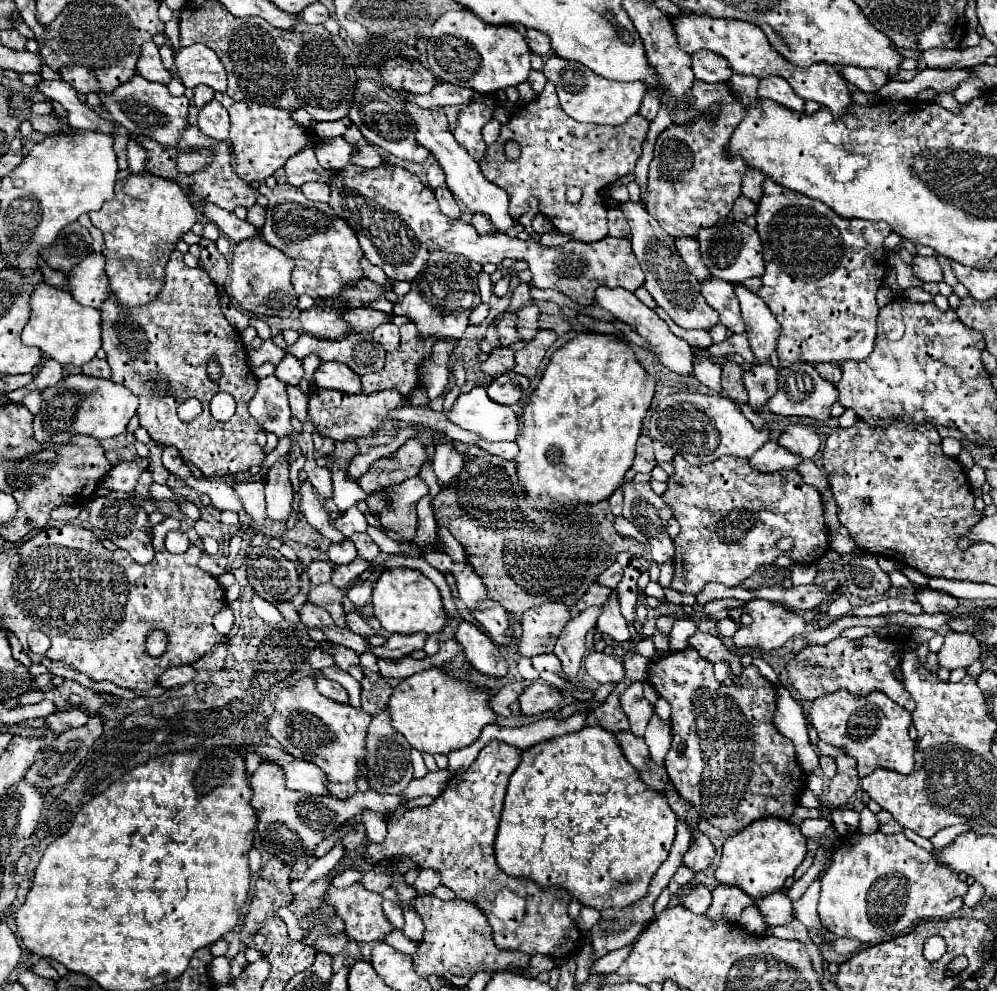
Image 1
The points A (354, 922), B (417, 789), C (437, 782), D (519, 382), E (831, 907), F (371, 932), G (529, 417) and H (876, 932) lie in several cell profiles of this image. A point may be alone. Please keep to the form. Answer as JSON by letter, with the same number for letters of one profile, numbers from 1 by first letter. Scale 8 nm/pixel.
{"A":1,"B":2,"C":2,"D":3,"E":4,"F":1,"G":5,"H":4}

